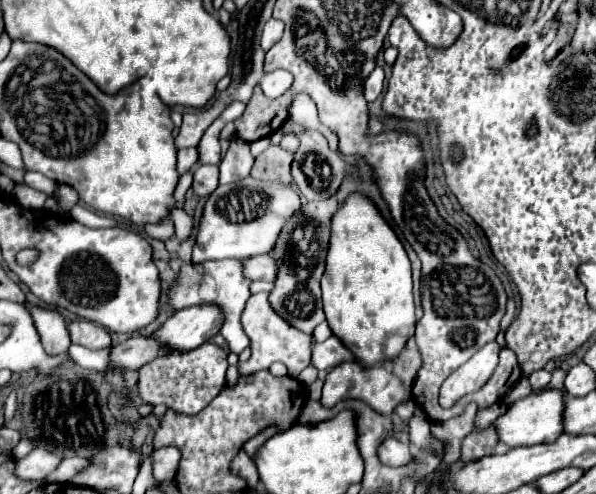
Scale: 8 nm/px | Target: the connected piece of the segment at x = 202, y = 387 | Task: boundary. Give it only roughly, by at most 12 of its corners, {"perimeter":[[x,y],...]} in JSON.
{"perimeter":[[204,343],[138,369],[138,397],[194,415],[226,385]]}

